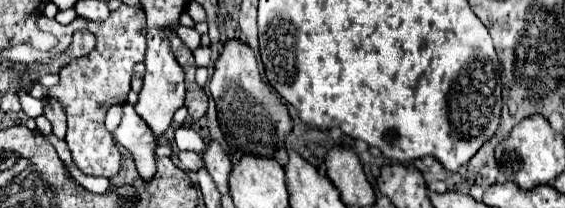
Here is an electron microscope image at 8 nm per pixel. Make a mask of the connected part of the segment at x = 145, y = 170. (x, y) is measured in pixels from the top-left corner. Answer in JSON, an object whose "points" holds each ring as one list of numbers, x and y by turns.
{"points":[[131,103,123,105,123,119,117,131,113,133,115,139,119,141,121,147,125,147,135,161,135,167,139,171,139,177,143,181,151,181,155,177,155,149,157,149,157,139,147,127,147,123,135,113]]}

